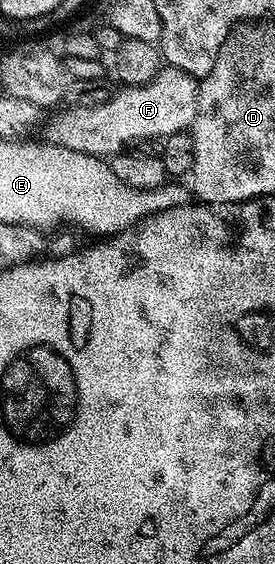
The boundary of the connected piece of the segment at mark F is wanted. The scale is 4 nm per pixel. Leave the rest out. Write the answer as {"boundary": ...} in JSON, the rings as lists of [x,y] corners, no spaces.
{"boundary":[[[171,68],[161,69],[160,73],[156,75],[155,78],[152,78],[145,84],[145,86],[126,86],[120,89],[117,89],[117,94],[113,98],[108,98],[105,102],[100,102],[97,106],[72,106],[69,110],[61,109],[59,112],[61,114],[56,114],[48,122],[48,127],[45,128],[44,134],[49,143],[54,146],[65,146],[71,150],[77,150],[83,154],[92,154],[95,158],[107,159],[109,156],[116,156],[121,152],[127,151],[129,148],[135,147],[132,146],[135,142],[144,142],[147,138],[157,138],[157,140],[163,140],[168,137],[169,134],[177,133],[181,128],[187,127],[190,122],[190,107],[194,102],[194,90],[193,87],[188,87],[190,85],[190,79],[187,74],[183,74],[181,70],[173,70]]]}

